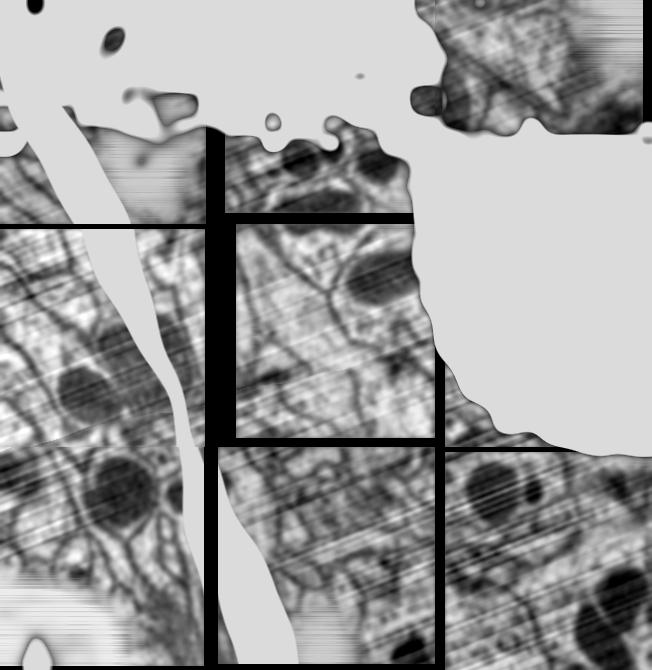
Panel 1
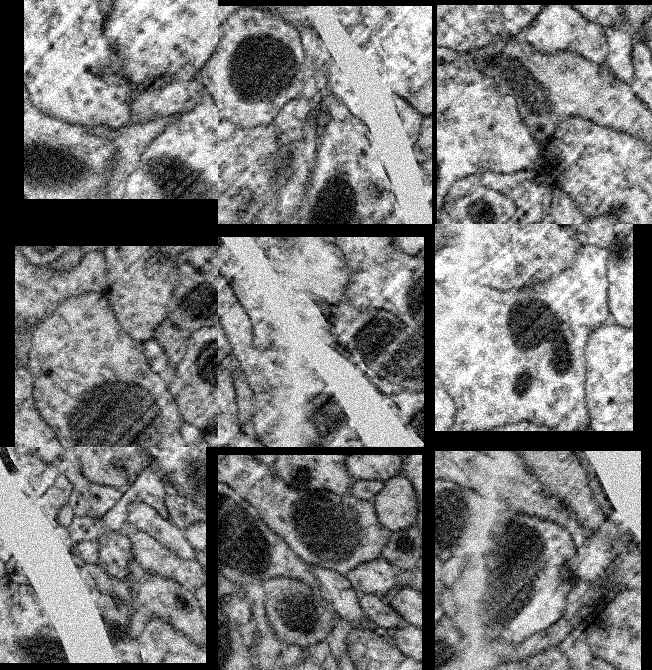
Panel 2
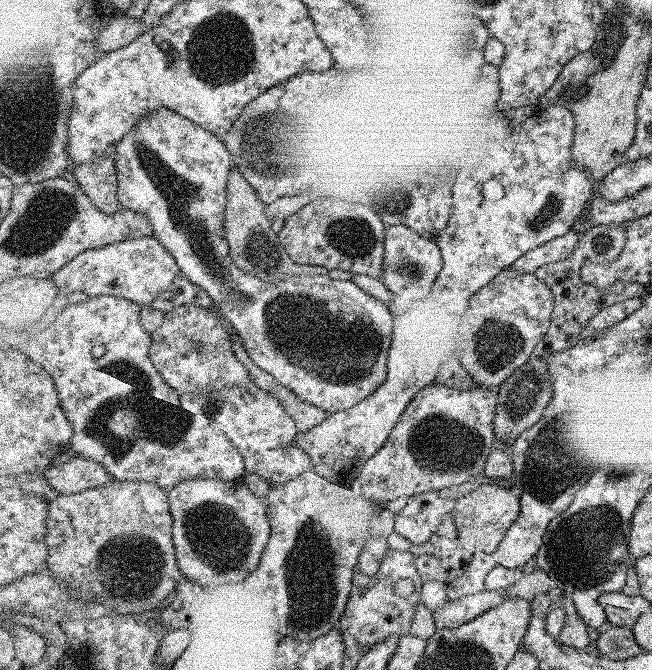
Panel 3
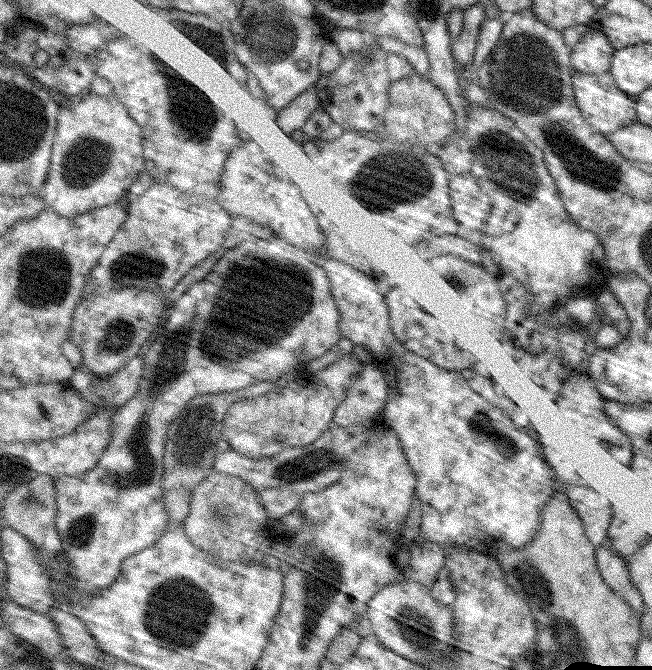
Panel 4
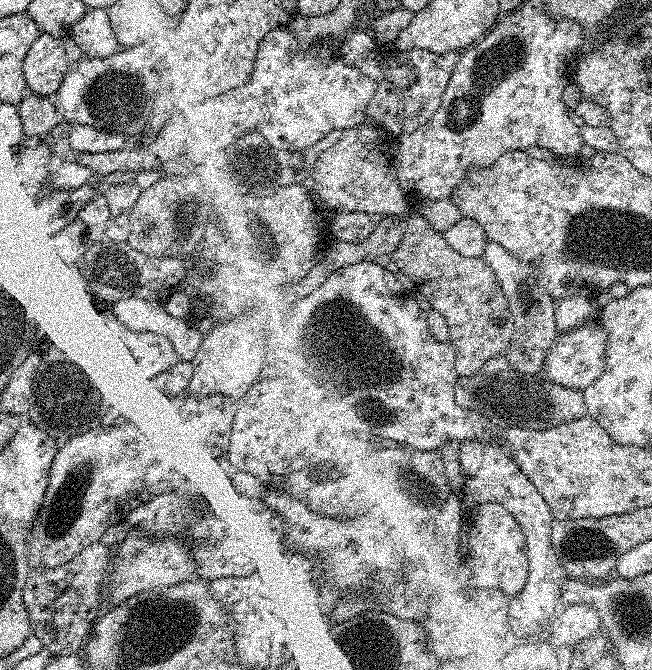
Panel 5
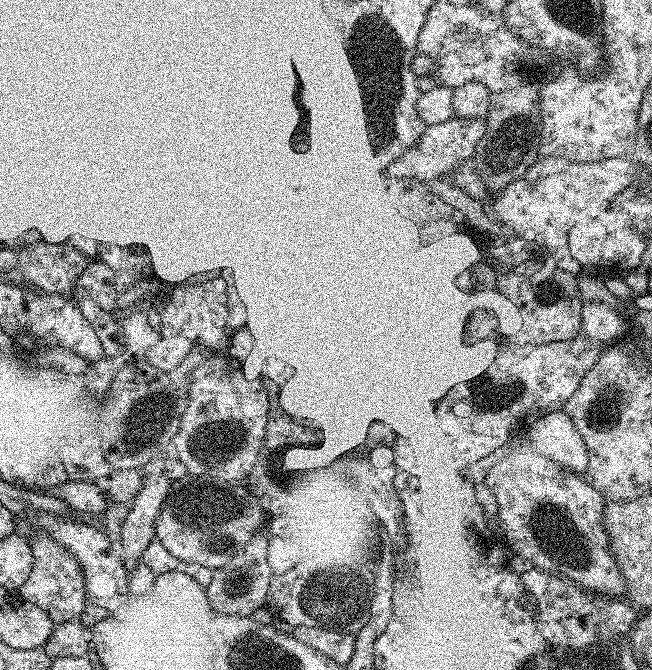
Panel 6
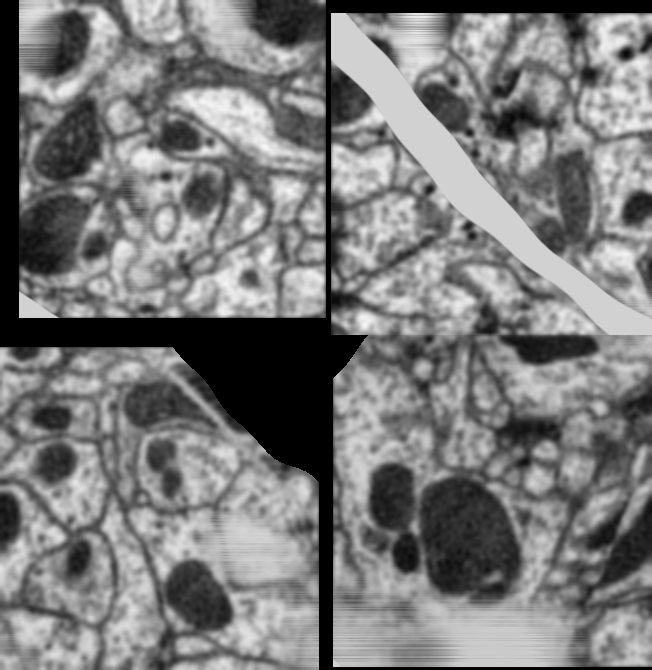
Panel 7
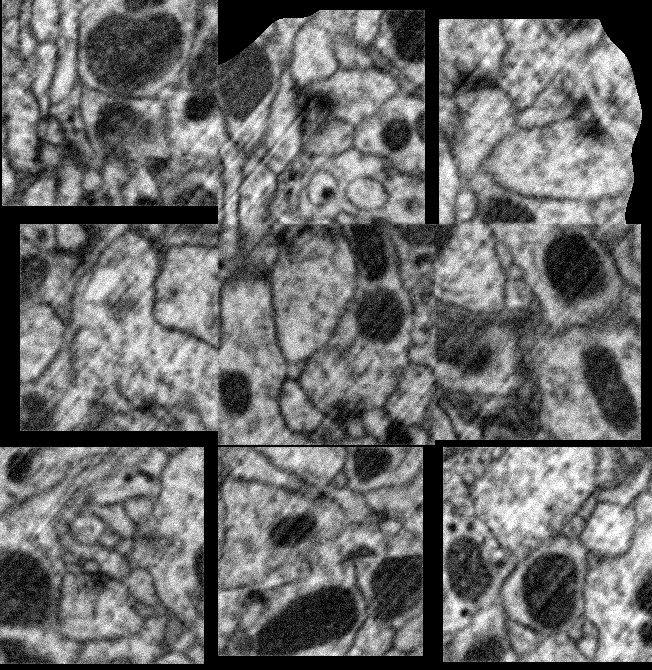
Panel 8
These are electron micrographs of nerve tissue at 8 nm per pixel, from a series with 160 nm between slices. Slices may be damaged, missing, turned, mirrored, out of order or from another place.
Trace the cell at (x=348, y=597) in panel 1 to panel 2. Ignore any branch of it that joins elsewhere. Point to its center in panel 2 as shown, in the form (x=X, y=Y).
(x=155, y=555)

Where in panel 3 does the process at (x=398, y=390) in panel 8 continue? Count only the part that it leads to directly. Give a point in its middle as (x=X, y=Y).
(x=627, y=181)

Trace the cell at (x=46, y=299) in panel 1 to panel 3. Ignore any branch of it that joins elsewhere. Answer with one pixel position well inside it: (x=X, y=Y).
(x=616, y=314)

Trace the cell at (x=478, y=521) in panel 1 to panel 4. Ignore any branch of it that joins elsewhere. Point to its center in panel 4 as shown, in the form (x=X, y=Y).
(x=98, y=153)

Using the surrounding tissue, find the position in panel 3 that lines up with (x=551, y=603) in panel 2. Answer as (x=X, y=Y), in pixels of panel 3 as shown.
(x=311, y=382)

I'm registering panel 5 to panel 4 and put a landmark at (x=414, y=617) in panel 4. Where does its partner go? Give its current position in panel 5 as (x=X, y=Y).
(x=648, y=140)

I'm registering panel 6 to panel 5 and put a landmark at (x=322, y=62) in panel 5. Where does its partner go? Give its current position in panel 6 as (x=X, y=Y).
(x=85, y=329)

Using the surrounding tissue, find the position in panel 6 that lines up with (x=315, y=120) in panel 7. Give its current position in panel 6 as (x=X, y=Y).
(x=506, y=616)

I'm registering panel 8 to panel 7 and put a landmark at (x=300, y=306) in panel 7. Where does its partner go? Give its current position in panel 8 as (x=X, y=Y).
(x=313, y=50)

